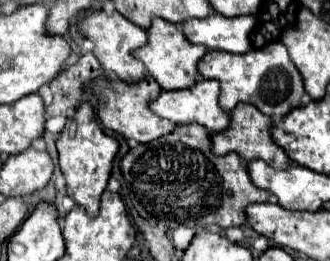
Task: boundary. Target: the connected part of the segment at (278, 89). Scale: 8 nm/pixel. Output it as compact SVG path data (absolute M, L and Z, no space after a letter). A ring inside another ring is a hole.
M282 42L268 44L260 50L248 50L246 54L230 54L220 50L210 50L200 58L198 74L202 78L212 78L220 82L220 108L232 110L238 102L256 106L262 114L270 118L282 118L286 112L302 104L304 82L298 68L292 64L288 50Z

